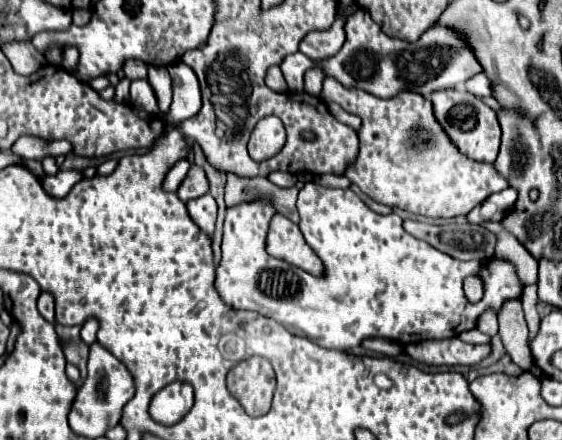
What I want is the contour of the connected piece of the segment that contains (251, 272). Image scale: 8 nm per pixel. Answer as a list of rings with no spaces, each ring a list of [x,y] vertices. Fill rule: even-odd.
[[[307,182],[299,191],[296,203],[300,221],[299,228],[313,248],[313,252],[325,264],[325,276],[315,278],[285,260],[271,258],[265,252],[265,238],[269,230],[269,220],[277,214],[269,198],[259,198],[253,202],[241,202],[227,208],[225,230],[223,230],[223,258],[217,266],[215,286],[225,304],[237,310],[253,310],[267,318],[277,320],[291,334],[307,338],[323,348],[349,350],[361,344],[363,338],[379,336],[389,338],[399,344],[411,344],[421,340],[443,340],[453,338],[465,330],[477,326],[477,318],[485,310],[501,312],[503,304],[521,298],[523,284],[515,272],[515,266],[507,260],[473,260],[473,266],[459,262],[443,252],[435,250],[431,244],[407,234],[403,230],[403,220],[397,214],[381,216],[365,206],[365,202],[353,190],[331,190],[315,182]],[[477,276],[484,284],[484,296],[477,304],[469,304],[463,296],[463,278]]]

